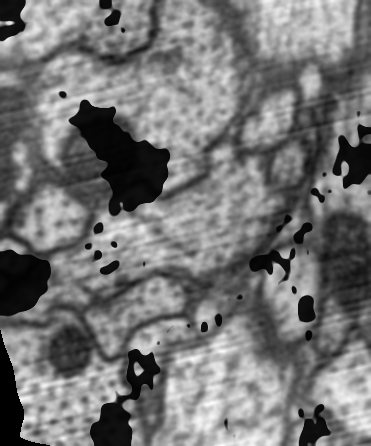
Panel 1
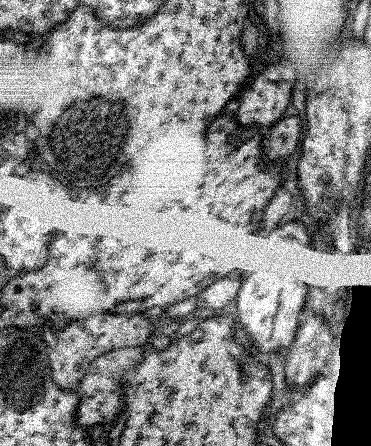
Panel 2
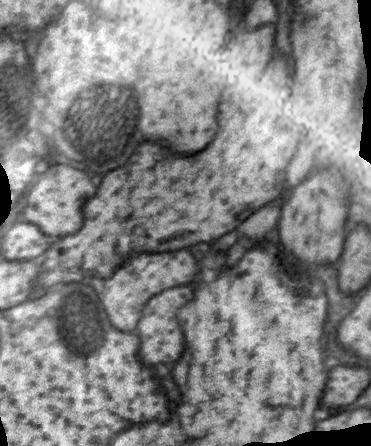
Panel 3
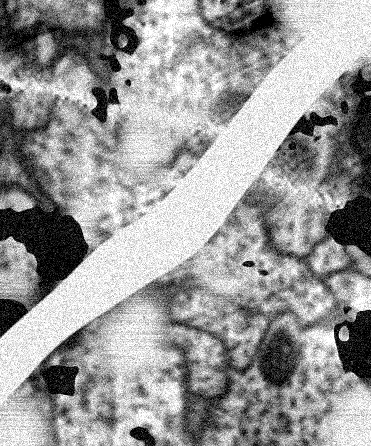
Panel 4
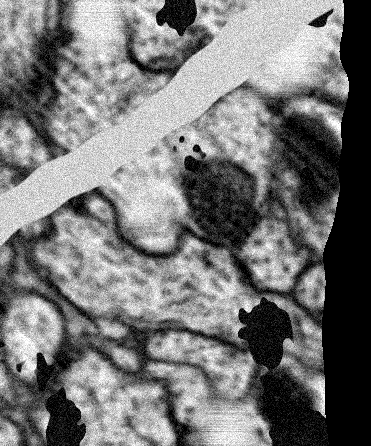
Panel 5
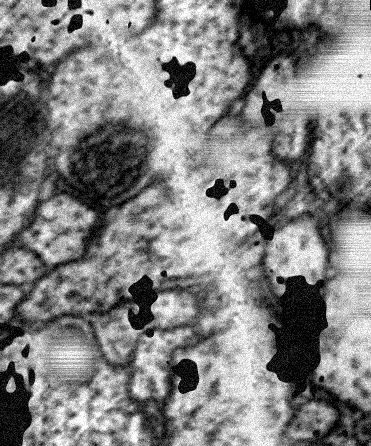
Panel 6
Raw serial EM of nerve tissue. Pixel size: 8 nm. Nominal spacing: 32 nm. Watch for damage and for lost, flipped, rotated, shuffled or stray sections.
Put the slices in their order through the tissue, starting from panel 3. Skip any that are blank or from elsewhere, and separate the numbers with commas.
3, 2, 6, 5, 4, 1

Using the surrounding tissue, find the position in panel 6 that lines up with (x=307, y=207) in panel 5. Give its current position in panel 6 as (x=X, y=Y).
(x=13, y=194)

